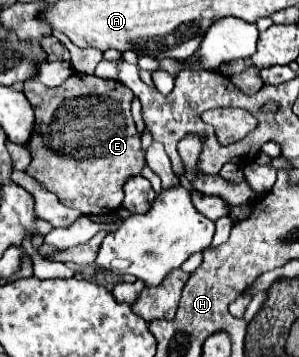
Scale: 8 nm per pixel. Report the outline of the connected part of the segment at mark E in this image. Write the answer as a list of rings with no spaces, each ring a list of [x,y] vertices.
[[[75,73],[55,89],[27,79],[23,93],[35,111],[35,129],[41,135],[25,145],[31,153],[27,173],[55,193],[63,205],[85,215],[117,211],[123,201],[123,183],[133,173],[139,175],[145,163],[141,137],[131,117],[131,89],[113,79]]]

